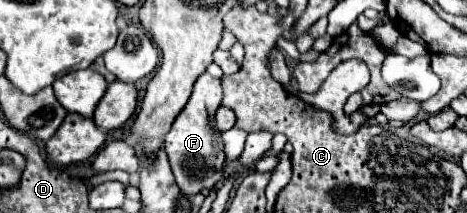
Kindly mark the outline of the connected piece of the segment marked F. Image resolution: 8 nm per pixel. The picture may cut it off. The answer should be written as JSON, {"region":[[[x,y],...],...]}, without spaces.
{"region":[[[200,75],[194,83],[192,97],[186,107],[174,119],[172,129],[166,133],[166,153],[170,159],[172,173],[184,197],[192,197],[204,189],[204,185],[216,185],[222,181],[222,169],[226,165],[226,153],[222,145],[220,131],[214,129],[210,109],[218,109],[222,103],[222,85],[220,79],[212,75]]]}

